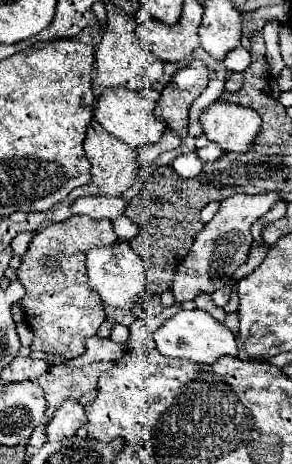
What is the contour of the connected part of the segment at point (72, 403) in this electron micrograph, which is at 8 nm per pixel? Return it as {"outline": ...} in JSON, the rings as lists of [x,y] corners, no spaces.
{"outline":[[[65,400],[61,408],[57,408],[51,424],[47,426],[47,440],[59,442],[75,436],[75,432],[85,424],[83,406],[77,400]]]}

